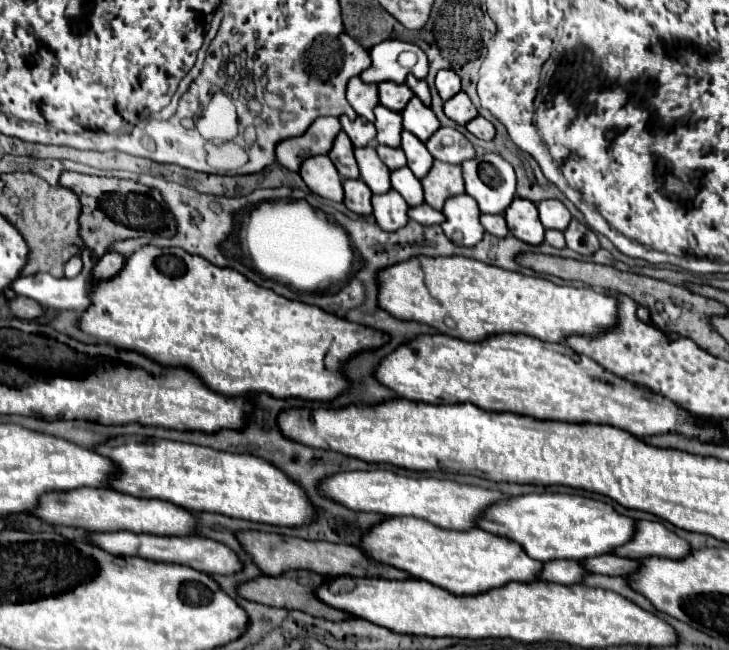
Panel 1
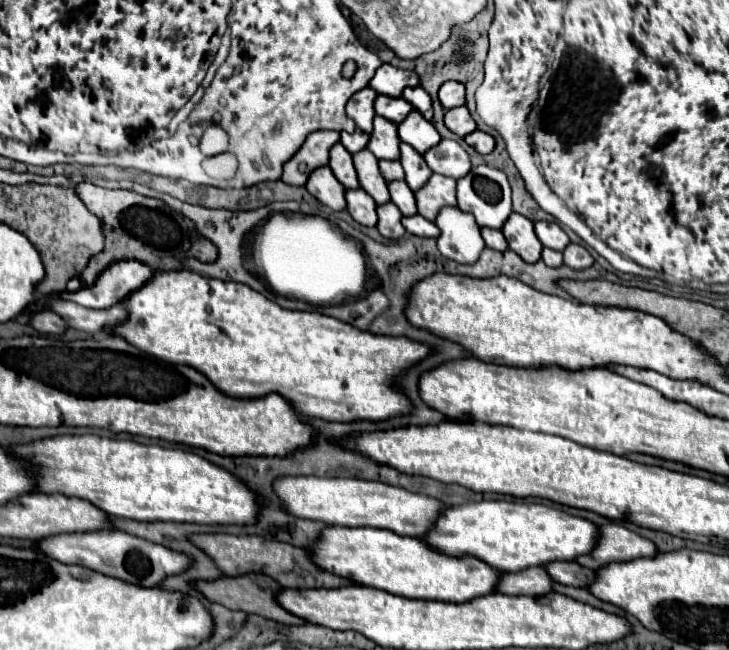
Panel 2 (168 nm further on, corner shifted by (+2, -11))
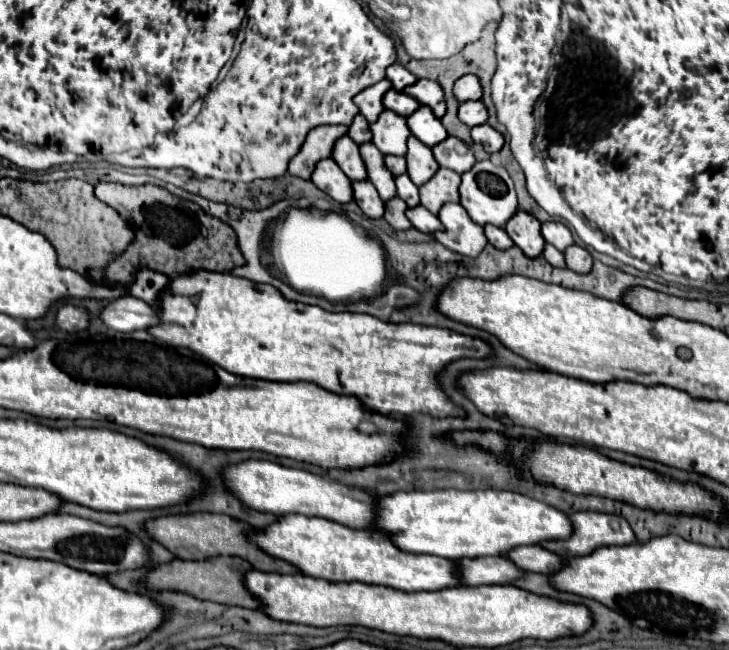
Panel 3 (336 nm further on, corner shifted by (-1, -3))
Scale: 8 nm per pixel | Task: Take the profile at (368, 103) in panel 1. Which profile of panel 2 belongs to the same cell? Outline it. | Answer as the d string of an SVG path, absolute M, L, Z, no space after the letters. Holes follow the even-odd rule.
M365 87L365 89L357 91L357 95L353 95L353 99L349 99L349 103L347 103L347 115L365 133L373 131L373 117L375 117L373 101L375 101L375 97L377 97L377 91L373 91L371 87Z

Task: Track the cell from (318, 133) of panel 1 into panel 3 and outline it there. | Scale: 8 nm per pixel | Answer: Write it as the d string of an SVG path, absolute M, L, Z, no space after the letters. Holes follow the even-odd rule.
M320 125L316 129L312 129L308 133L304 145L300 147L298 155L290 161L288 173L296 175L300 179L310 179L316 163L320 159L330 157L336 139L346 135L346 131L348 131L348 127L344 127L344 125Z

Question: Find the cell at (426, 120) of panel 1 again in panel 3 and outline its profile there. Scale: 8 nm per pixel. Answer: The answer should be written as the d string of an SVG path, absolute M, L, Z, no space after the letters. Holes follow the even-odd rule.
M420 105L406 121L408 121L410 133L428 147L434 147L436 143L440 143L448 137L440 119L434 117L434 113L426 105Z

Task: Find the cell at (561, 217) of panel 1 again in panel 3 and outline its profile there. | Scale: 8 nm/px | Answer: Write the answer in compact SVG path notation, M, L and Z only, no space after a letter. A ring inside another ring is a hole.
M546 221L546 223L542 223L542 235L544 235L546 243L554 245L560 251L564 251L568 245L574 243L570 229L564 223L560 223L560 221Z

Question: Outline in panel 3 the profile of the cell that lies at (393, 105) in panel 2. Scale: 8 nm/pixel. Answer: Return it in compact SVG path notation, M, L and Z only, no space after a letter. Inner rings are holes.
M390 89L386 95L384 95L384 107L402 115L402 117L408 117L412 115L420 103L416 99L412 99L410 95L406 95L404 91L396 91L396 89Z

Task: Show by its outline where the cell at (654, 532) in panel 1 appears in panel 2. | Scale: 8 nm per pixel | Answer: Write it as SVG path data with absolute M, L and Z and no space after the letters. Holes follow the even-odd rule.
M605 523L605 525L599 525L597 547L593 547L593 551L589 553L593 563L581 563L581 565L589 569L597 569L613 561L653 557L655 553L657 553L657 547L653 547L649 539L641 539L641 535L629 531L623 525Z

